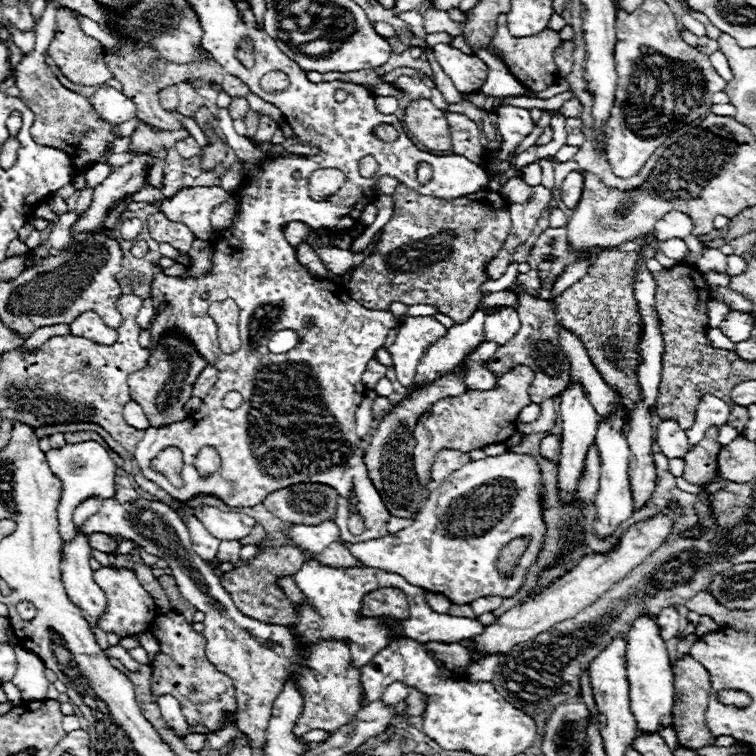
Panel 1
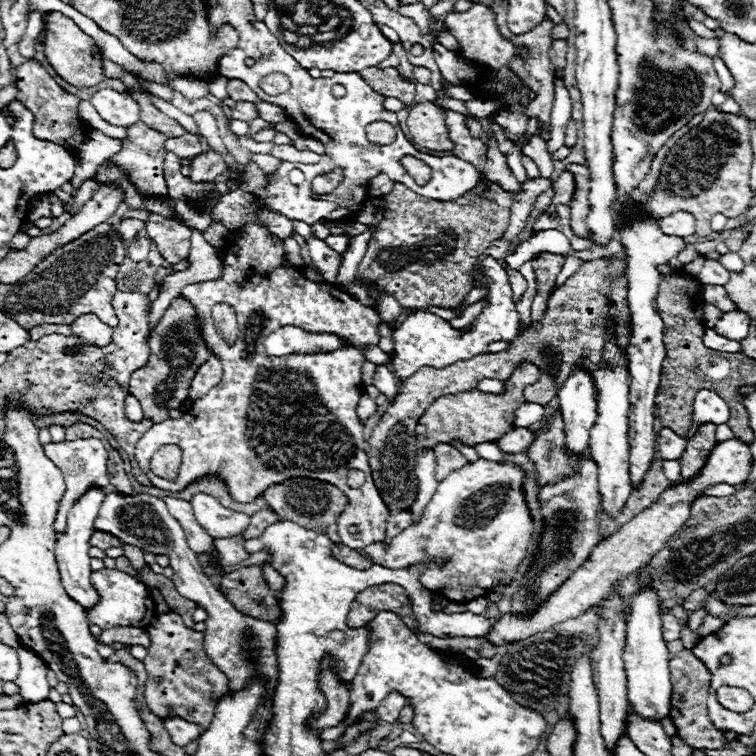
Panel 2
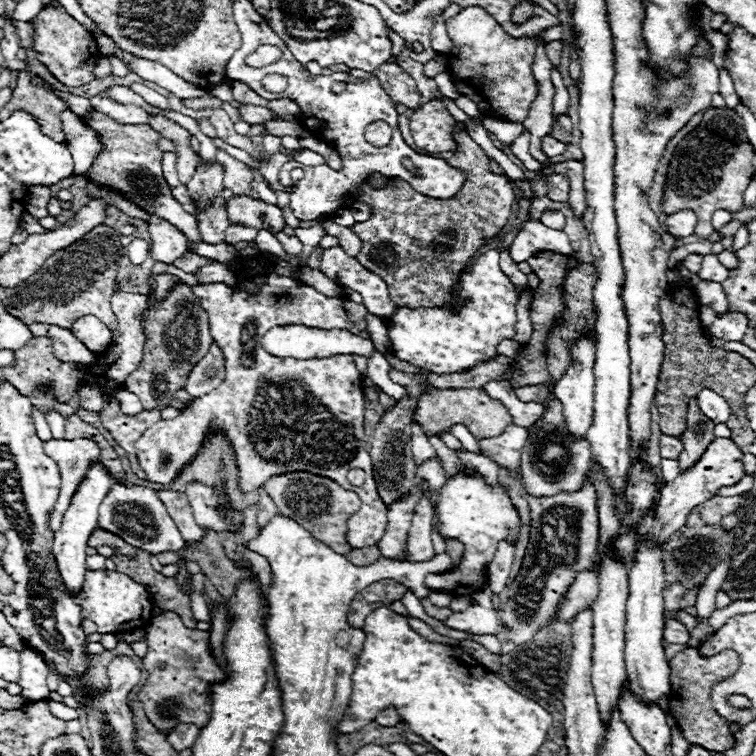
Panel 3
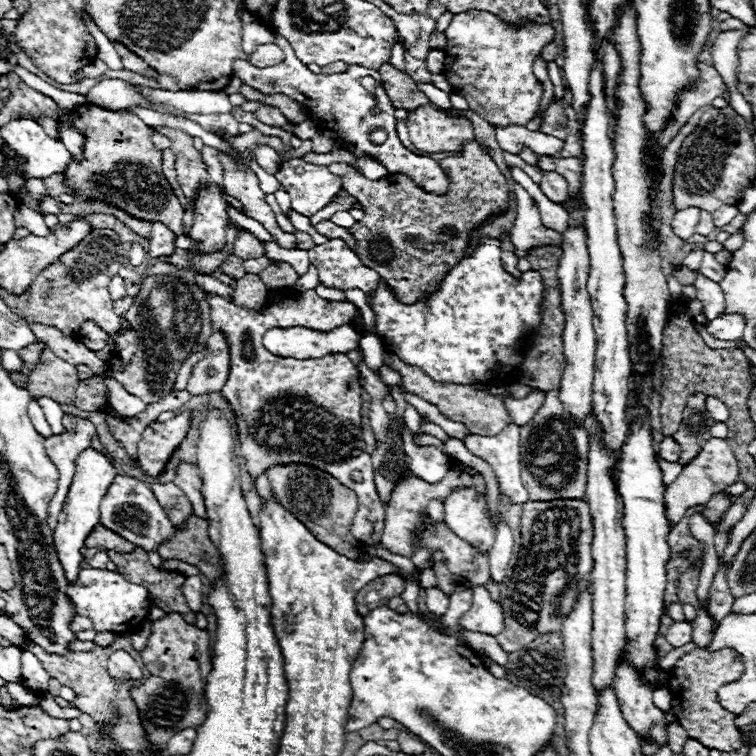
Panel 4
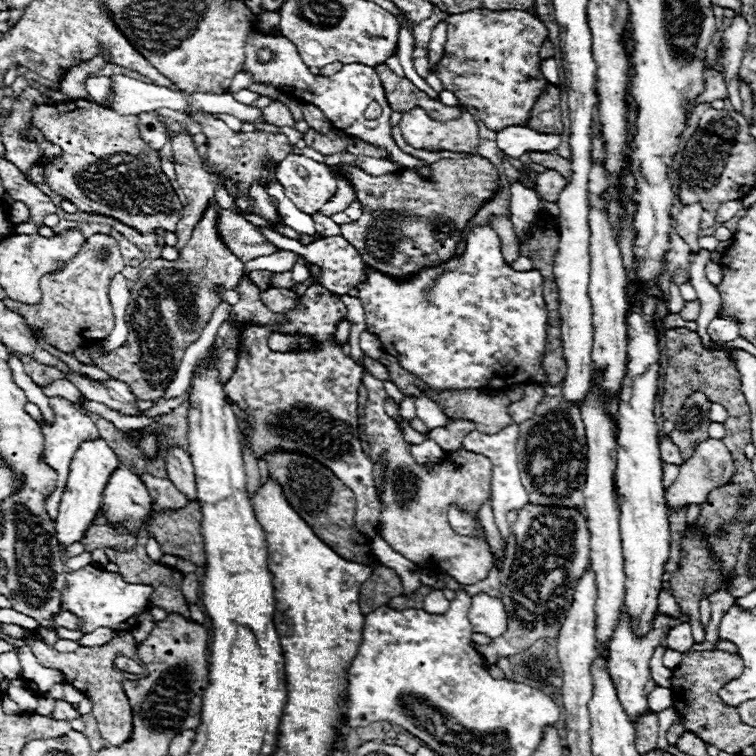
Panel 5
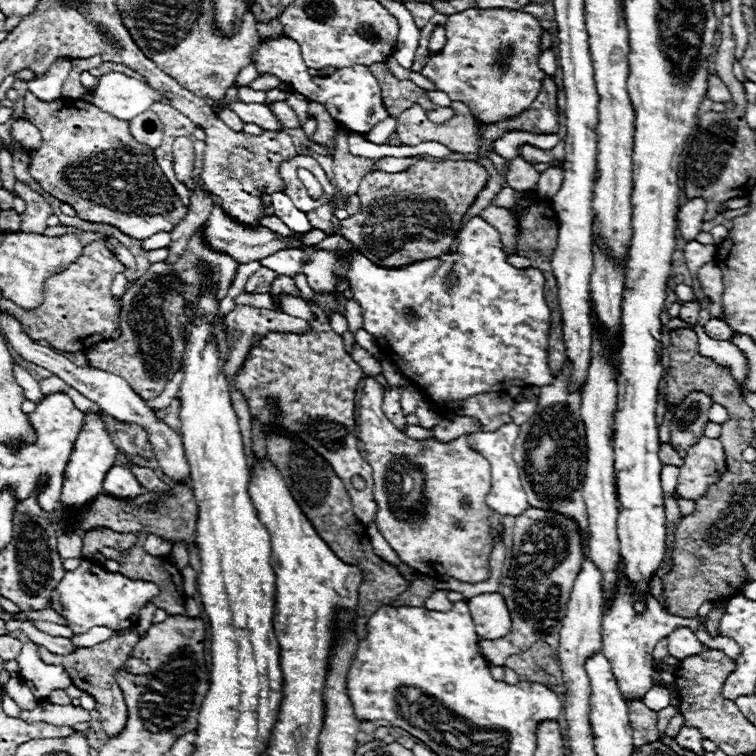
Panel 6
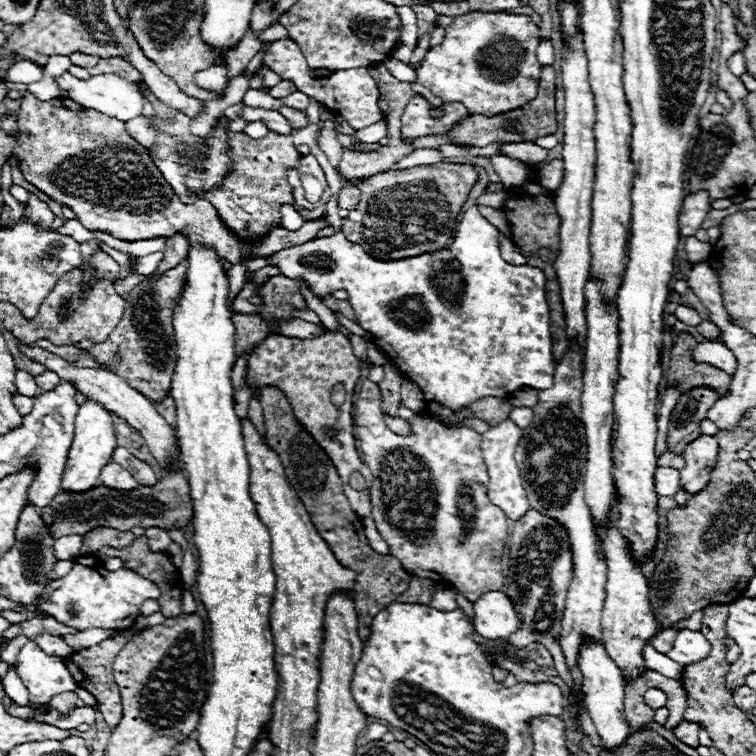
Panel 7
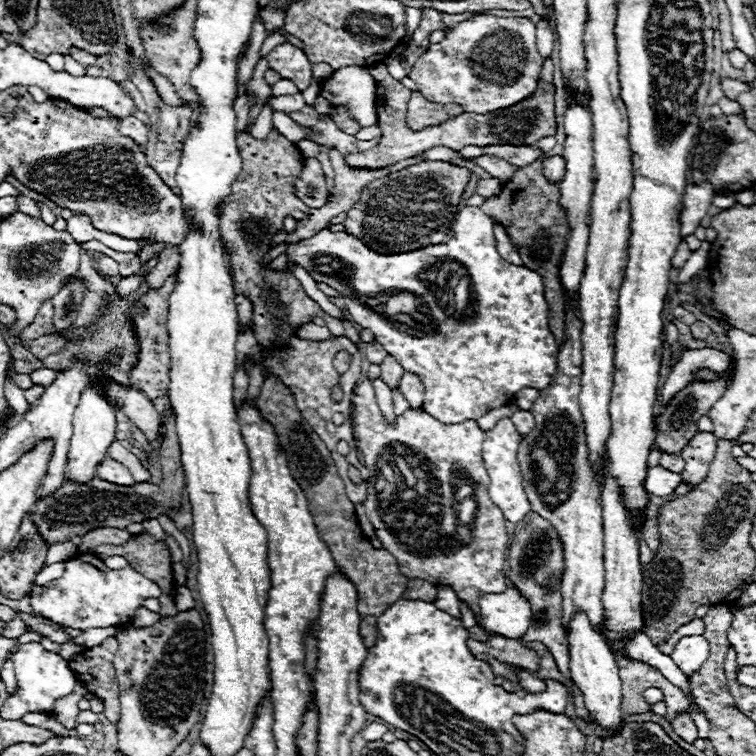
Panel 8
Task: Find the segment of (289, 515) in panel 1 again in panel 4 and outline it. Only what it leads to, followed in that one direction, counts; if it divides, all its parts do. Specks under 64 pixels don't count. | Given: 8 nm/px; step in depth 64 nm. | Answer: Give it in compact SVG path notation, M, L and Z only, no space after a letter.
M304 464L274 466L268 470L268 480L274 498L278 498L278 502L286 506L286 510L290 510L290 514L294 514L300 522L304 522L304 526L320 542L326 542L332 550L338 550L338 554L346 558L356 558L362 552L360 542L350 534L350 522L358 510L358 498L352 490L342 486L330 474Z

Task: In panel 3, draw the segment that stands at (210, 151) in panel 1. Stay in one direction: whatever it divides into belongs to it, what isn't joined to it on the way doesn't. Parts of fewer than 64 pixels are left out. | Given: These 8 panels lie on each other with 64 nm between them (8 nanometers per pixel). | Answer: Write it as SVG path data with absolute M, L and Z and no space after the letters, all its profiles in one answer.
M200 162L198 170L188 182L190 196L198 200L200 214L198 214L198 228L202 234L202 240L208 244L220 244L226 238L228 216L222 208L224 196L220 194L224 178L224 168L218 162Z

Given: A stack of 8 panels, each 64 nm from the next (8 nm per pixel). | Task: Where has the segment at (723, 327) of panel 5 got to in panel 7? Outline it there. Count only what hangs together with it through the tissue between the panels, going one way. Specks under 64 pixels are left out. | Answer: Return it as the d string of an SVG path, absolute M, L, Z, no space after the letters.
M702 322L696 328L704 338L722 338L722 330L714 322Z

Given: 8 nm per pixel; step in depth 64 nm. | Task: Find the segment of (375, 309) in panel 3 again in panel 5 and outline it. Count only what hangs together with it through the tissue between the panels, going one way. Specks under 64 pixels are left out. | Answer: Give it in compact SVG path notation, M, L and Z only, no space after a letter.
M256 226L258 230L262 230L262 236L270 242L274 242L276 248L282 248L282 250L290 250L290 252L296 252L296 254L302 254L308 262L320 266L322 274L320 274L320 286L324 286L326 290L330 292L336 292L336 294L348 294L348 290L356 288L358 284L366 282L366 268L364 268L364 262L360 260L360 254L358 250L348 242L344 240L342 236L332 236L332 238L320 238L318 242L312 242L310 246L302 246L298 240L290 240L290 238L284 238L282 234L270 230L270 228L264 228L264 226Z

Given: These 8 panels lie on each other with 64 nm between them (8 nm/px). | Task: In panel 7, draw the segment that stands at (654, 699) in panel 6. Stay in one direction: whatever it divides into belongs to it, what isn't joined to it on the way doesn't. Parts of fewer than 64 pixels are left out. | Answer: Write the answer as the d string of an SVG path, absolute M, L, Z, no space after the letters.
M648 688L646 692L644 692L644 702L650 706L650 708L662 708L664 704L666 704L666 694L662 692L662 690L658 690L658 688Z

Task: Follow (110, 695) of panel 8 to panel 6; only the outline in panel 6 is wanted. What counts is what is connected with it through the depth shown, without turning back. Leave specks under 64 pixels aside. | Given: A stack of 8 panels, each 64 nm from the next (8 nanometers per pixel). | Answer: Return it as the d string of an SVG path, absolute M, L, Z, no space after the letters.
M129 628L116 632L116 636L112 636L110 640L106 640L106 642L102 642L98 646L78 648L72 654L64 654L64 656L52 654L44 646L38 646L38 656L44 662L50 662L54 666L62 666L70 674L74 686L80 688L82 692L90 694L96 700L96 712L100 714L100 724L102 724L102 730L106 732L108 738L116 738L126 728L126 720L128 720L128 708L126 708L122 690L116 684L114 674L118 670L130 670L131 673L135 674L150 673L149 667L143 664L140 659L136 659L130 655L134 644L139 639L140 637L136 631L133 628Z

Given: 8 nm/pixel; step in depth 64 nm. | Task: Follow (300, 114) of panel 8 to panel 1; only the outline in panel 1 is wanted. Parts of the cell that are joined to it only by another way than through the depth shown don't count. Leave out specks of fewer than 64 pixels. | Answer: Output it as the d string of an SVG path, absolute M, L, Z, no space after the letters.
M234 96L232 102L230 102L230 106L228 106L228 110L230 110L230 116L232 116L234 120L236 120L236 118L244 118L246 112L248 112L248 102L246 102L246 98Z

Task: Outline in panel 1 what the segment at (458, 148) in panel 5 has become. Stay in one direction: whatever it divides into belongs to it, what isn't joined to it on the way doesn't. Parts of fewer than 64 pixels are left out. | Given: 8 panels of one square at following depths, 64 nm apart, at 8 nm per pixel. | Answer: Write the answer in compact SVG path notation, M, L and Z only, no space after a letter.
M412 100L406 106L404 124L412 134L414 142L420 142L430 150L452 148L446 116L430 100Z

